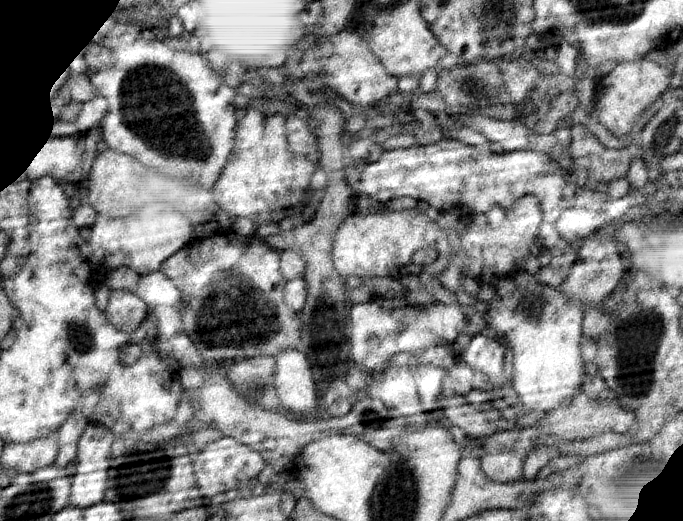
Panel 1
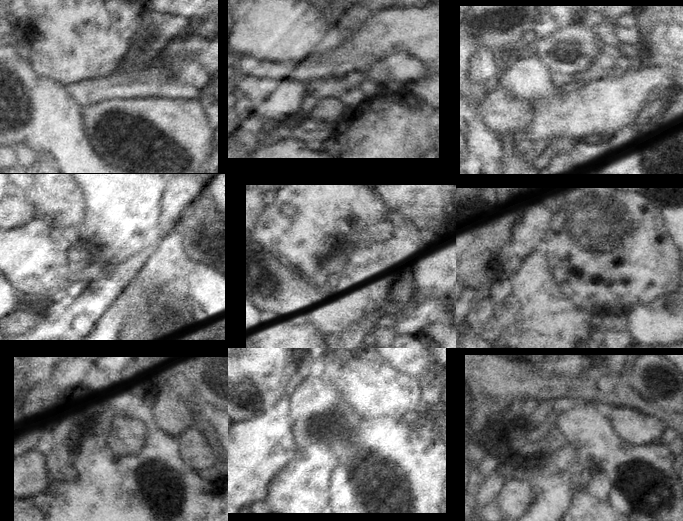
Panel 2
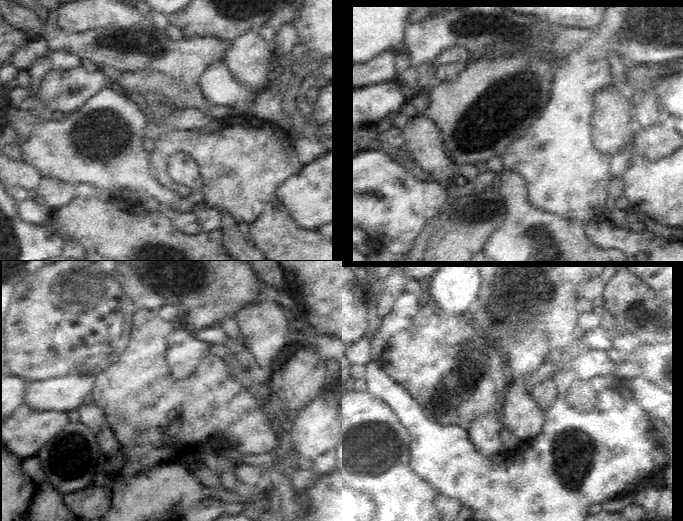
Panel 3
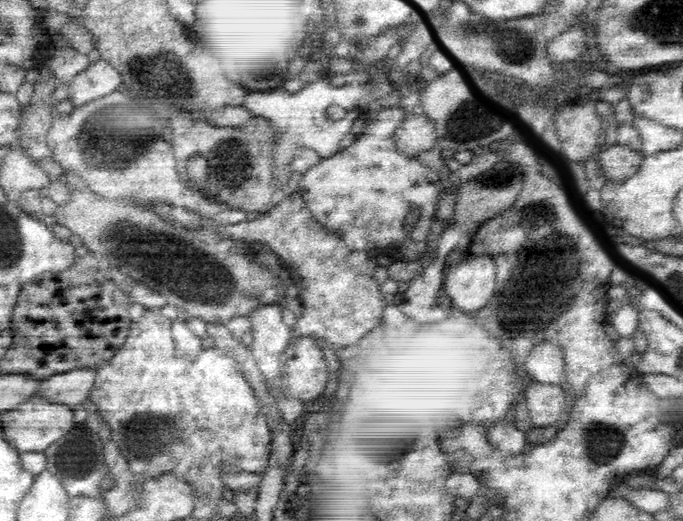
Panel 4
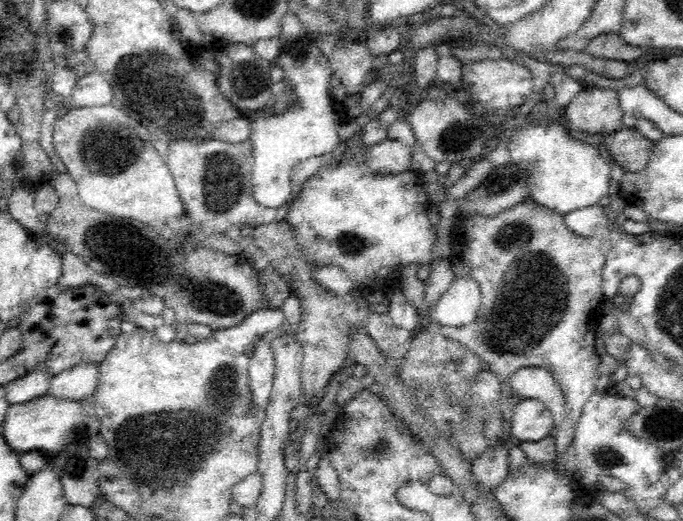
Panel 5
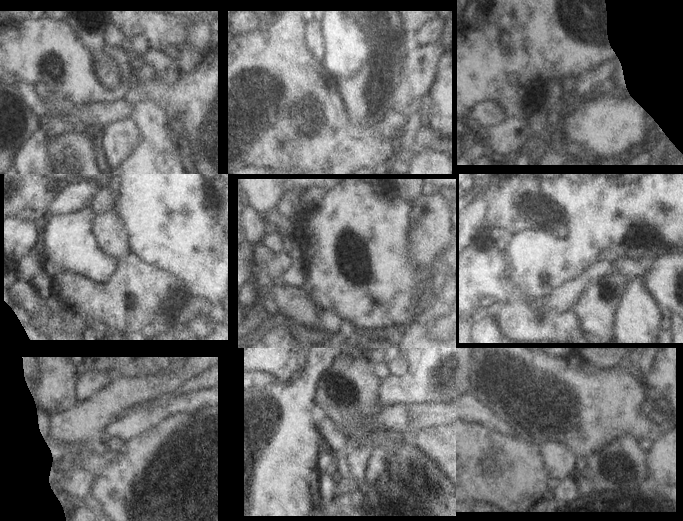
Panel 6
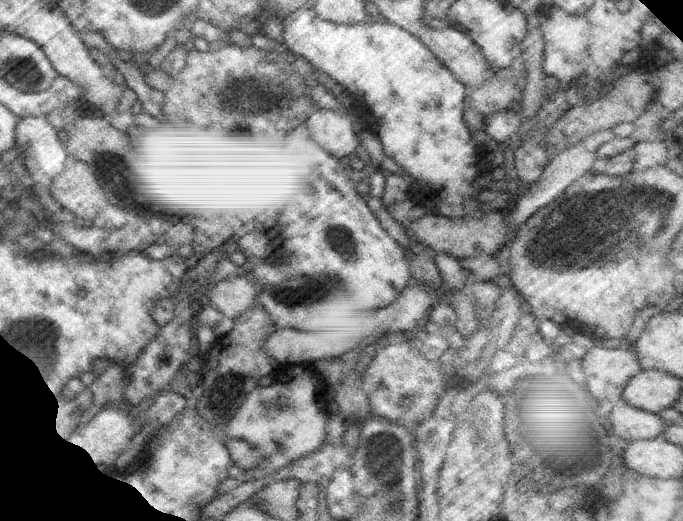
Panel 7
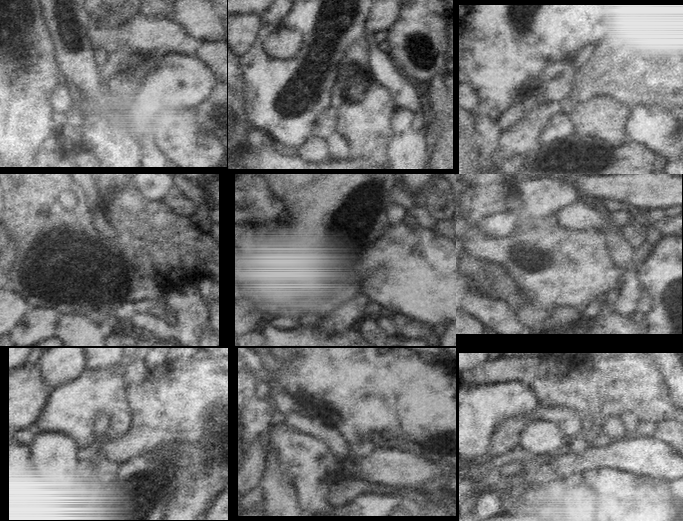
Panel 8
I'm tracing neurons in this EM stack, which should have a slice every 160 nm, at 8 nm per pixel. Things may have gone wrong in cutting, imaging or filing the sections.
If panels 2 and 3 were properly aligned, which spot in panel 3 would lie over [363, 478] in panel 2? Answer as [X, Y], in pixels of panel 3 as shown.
[351, 502]

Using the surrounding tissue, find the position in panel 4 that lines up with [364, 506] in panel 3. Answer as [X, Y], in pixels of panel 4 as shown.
[382, 492]

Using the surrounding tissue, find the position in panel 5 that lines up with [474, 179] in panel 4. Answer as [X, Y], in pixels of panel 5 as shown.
[462, 192]

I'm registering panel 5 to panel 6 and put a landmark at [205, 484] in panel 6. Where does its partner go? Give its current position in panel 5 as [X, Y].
[180, 431]

